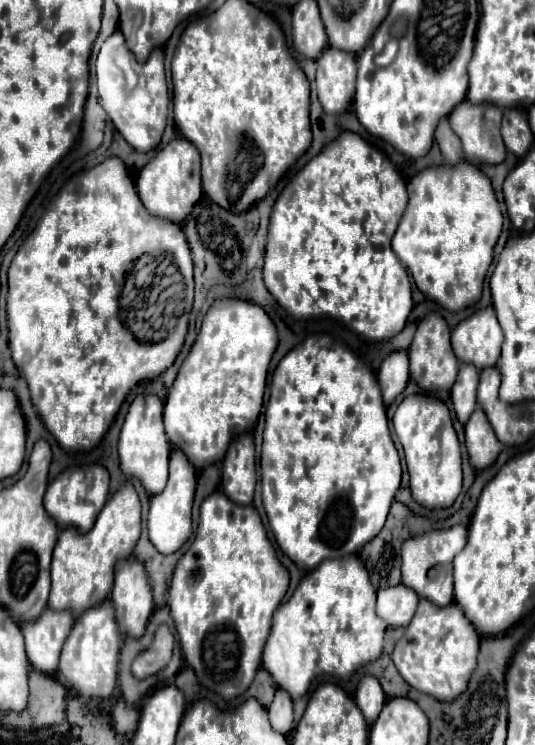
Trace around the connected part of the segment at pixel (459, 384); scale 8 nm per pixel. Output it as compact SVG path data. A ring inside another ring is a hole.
M460 364L460 374L452 386L452 404L460 424L466 424L472 410L476 408L476 388L478 388L478 370L474 366Z

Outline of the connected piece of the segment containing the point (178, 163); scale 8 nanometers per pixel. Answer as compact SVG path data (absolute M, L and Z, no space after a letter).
M174 138L168 146L164 146L156 158L152 158L140 172L136 180L136 190L146 206L146 210L166 222L182 224L184 218L192 212L192 206L202 196L200 184L200 154L196 146L192 146L186 138Z

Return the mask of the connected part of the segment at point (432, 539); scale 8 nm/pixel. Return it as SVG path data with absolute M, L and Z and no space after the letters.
M452 526L448 530L432 530L422 536L410 538L402 546L402 584L416 590L420 598L436 602L436 606L448 606L454 600L452 592L452 560L466 546L468 532L464 526Z

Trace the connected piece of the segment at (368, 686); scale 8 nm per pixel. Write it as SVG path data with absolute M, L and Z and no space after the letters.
M364 676L356 690L356 704L360 706L364 718L370 726L378 718L380 710L384 708L384 702L386 702L386 694L382 692L380 682L376 682L376 678L372 678L372 676Z

